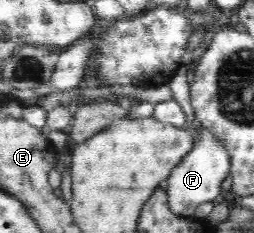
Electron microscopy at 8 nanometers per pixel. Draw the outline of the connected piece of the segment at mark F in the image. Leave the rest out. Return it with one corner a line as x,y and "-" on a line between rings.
189,127
186,128
194,139
194,146
172,169
164,185
172,214
182,217
193,216
198,205
213,201
220,194
221,184
229,175
231,167
230,155
209,130
200,128
196,134
193,134

